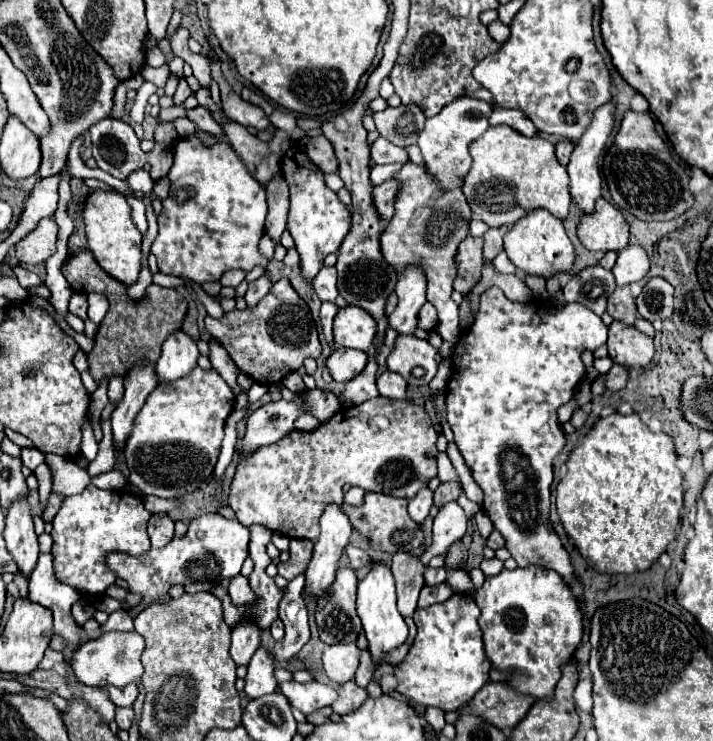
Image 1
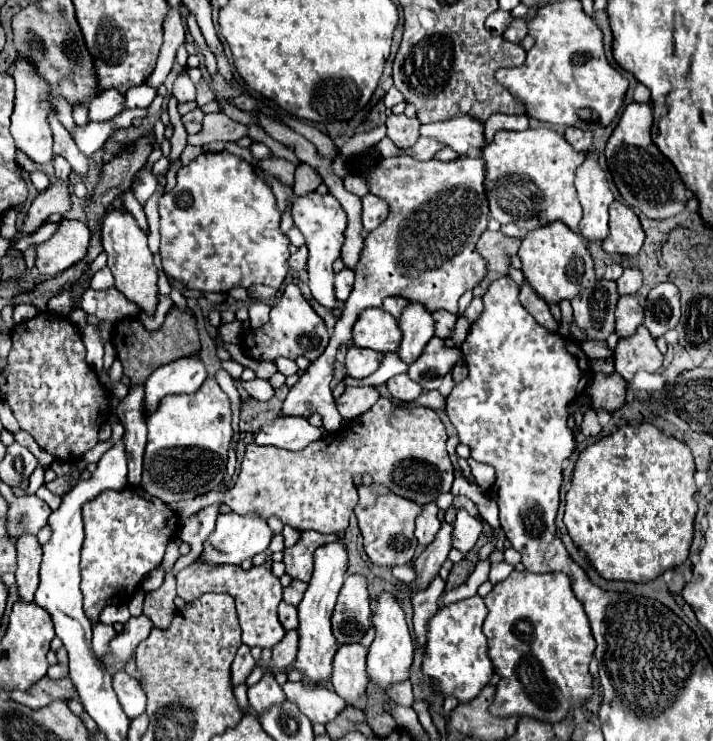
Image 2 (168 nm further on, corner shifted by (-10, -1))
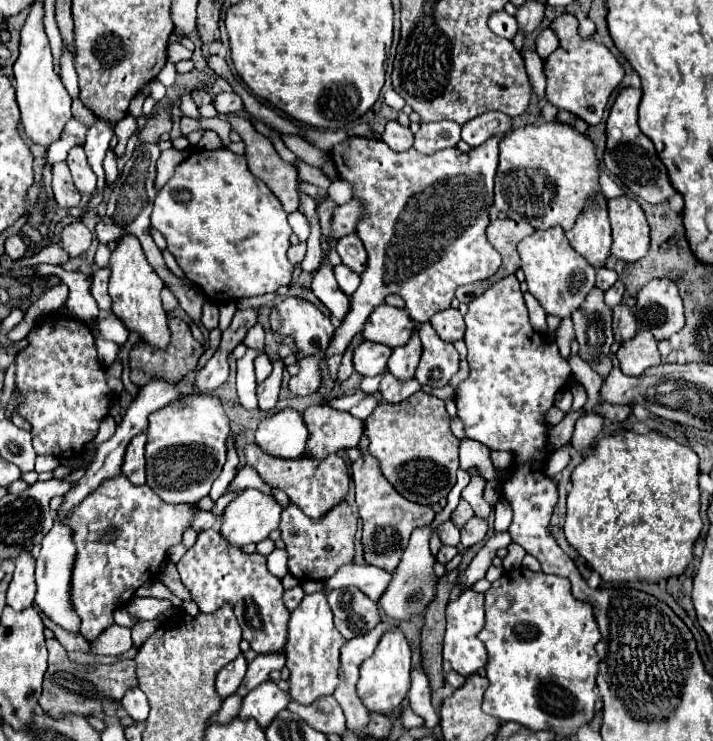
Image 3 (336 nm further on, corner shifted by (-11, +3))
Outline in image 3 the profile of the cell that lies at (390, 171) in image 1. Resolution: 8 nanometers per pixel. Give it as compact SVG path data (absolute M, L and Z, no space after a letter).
M337 179L337 181L333 181L333 185L329 187L329 191L327 191L327 197L333 197L333 201L337 201L337 205L341 205L341 203L347 203L347 201L353 197L351 185L349 185L349 183L345 185L345 181Z

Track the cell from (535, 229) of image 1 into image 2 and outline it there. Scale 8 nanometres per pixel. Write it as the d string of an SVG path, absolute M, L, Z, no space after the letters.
M554 221L534 231L528 231L518 249L518 257L522 259L522 271L526 281L548 303L572 299L580 293L580 289L592 287L596 283L594 263L590 251L586 249L586 243L562 221Z

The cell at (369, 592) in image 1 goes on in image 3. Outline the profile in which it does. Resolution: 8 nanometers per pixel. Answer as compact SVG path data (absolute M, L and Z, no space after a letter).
M401 631L385 633L383 639L379 641L375 653L361 663L359 671L361 673L359 673L359 683L357 683L357 695L365 707L371 713L383 713L383 715L397 709L401 705L401 701L405 699L409 685L411 685L411 679L409 679L411 649L405 641L405 635Z

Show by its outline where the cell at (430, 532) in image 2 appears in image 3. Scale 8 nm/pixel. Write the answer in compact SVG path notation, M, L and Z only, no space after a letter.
M429 527L415 529L411 533L409 545L407 545L407 549L405 549L405 553L403 553L403 557L401 557L401 561L393 573L391 585L385 589L383 597L379 599L381 609L391 619L411 621L413 617L421 615L427 609L427 605L435 599L435 585L437 585L439 577L435 575L433 565L435 565L435 557L429 551Z

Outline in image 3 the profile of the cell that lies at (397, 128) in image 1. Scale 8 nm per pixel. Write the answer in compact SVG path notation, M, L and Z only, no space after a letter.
M387 121L381 139L393 151L407 151L407 149L413 147L413 133L411 133L411 129L399 125L399 121Z

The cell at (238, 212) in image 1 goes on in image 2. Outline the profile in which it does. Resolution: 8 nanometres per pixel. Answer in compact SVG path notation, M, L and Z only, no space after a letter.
M228 151L200 153L190 165L180 167L178 183L172 191L164 193L158 203L160 211L160 255L162 267L168 277L182 281L188 289L200 291L228 291L236 285L250 287L264 283L278 289L288 273L288 237L280 233L280 213L274 195L264 179L258 177L254 167L242 157Z

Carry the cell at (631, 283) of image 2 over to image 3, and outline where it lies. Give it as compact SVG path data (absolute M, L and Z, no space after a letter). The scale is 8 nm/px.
M617 281L611 289L605 291L605 303L607 303L609 307L619 305L619 303L621 303L621 297L623 297L623 283L621 283L621 281Z

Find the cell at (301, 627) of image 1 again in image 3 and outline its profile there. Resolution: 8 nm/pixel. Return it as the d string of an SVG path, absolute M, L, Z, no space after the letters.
M273 653L273 655L257 655L249 667L247 673L237 689L237 695L247 695L251 689L261 685L263 681L269 679L269 673L273 669L283 669L285 667L285 653Z

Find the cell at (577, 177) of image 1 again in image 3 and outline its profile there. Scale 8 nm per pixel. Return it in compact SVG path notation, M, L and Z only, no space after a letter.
M599 195L579 217L571 231L565 231L571 247L581 253L591 267L605 265L611 255L611 225L607 217L607 201Z

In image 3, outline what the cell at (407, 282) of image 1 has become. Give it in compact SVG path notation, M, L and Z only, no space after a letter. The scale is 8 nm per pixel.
M415 331L407 345L393 349L393 355L389 359L389 373L395 375L399 381L413 379L419 357L421 357L421 341L419 341L419 333Z

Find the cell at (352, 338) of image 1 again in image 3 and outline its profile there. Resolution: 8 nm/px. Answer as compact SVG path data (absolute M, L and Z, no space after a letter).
M379 305L367 319L363 327L363 337L373 343L387 345L391 349L405 345L415 331L415 323L411 321L405 309Z

